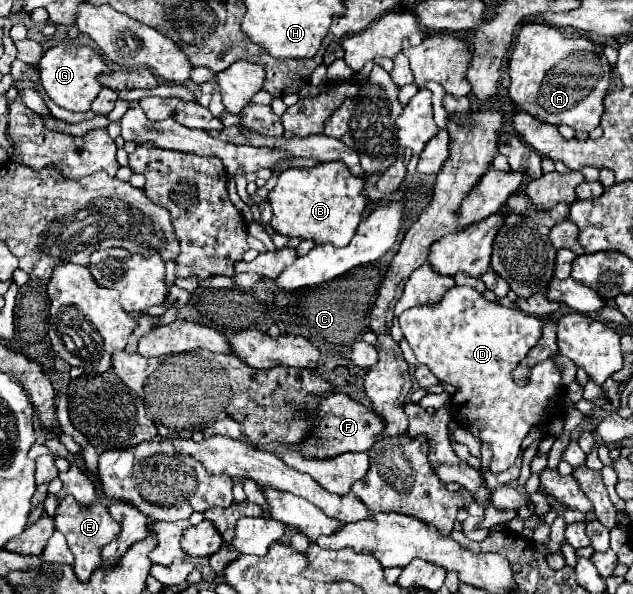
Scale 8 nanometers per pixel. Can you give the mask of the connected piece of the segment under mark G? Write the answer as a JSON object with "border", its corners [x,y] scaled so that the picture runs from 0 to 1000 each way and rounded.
{"border":[[[88,76],[76,82],[63,103],[63,133],[76,157],[76,163],[98,184],[133,190],[142,184],[145,170],[158,157],[161,143],[155,136],[155,126],[183,120],[183,109],[161,99],[148,82],[142,79],[120,79],[120,76]]]}

